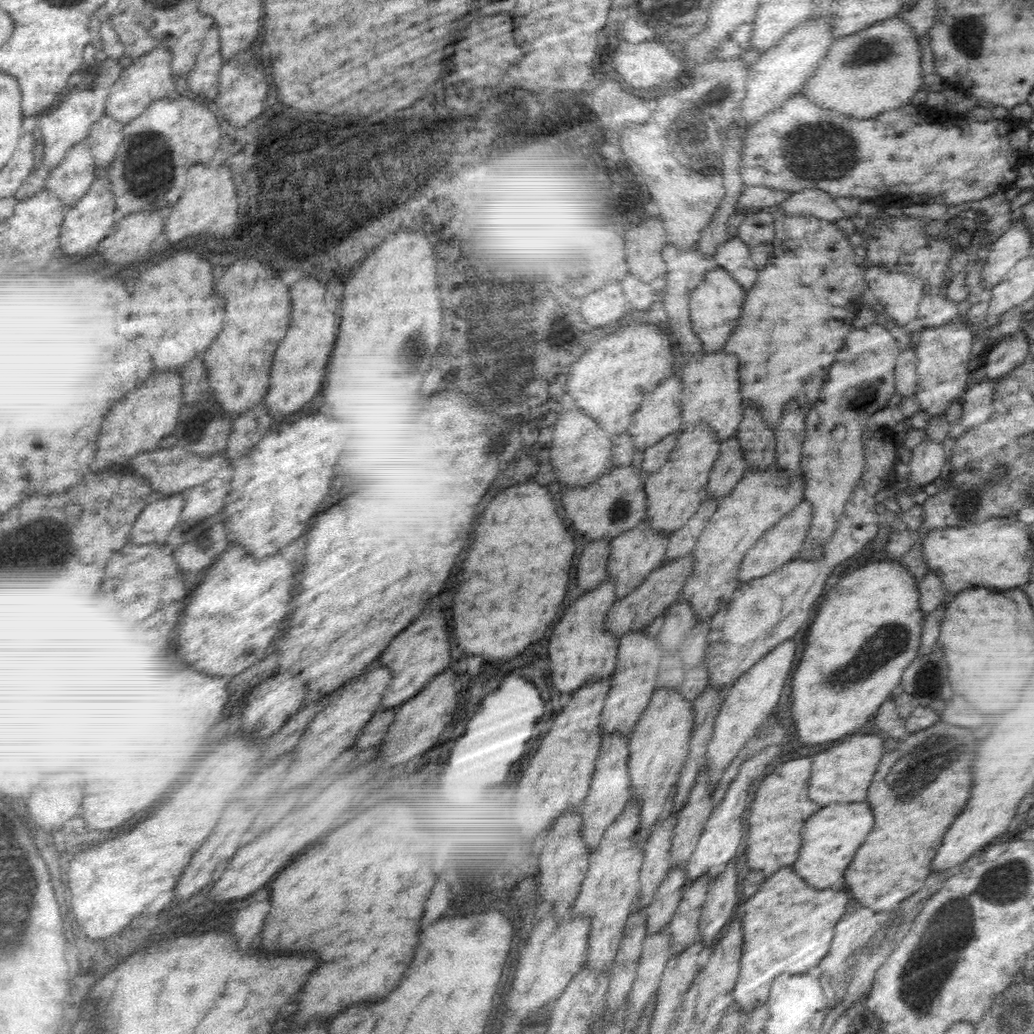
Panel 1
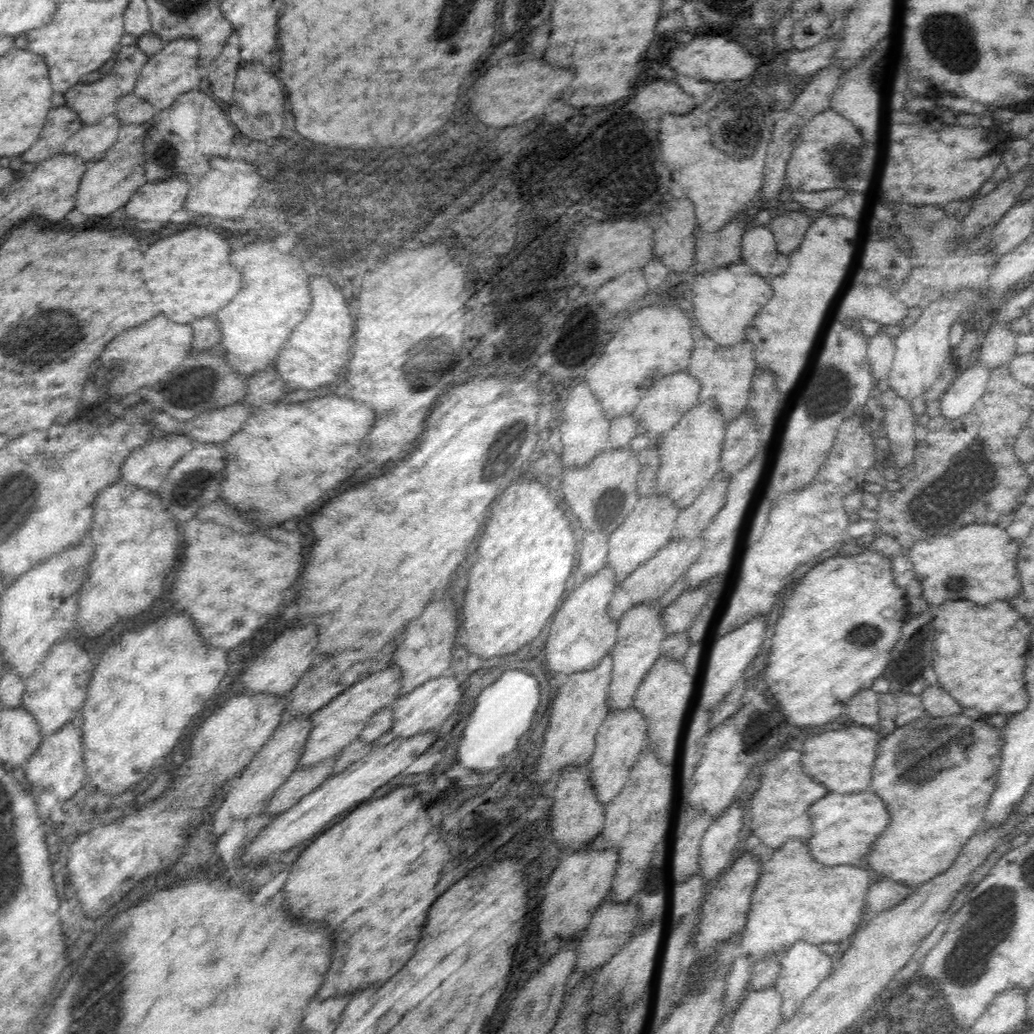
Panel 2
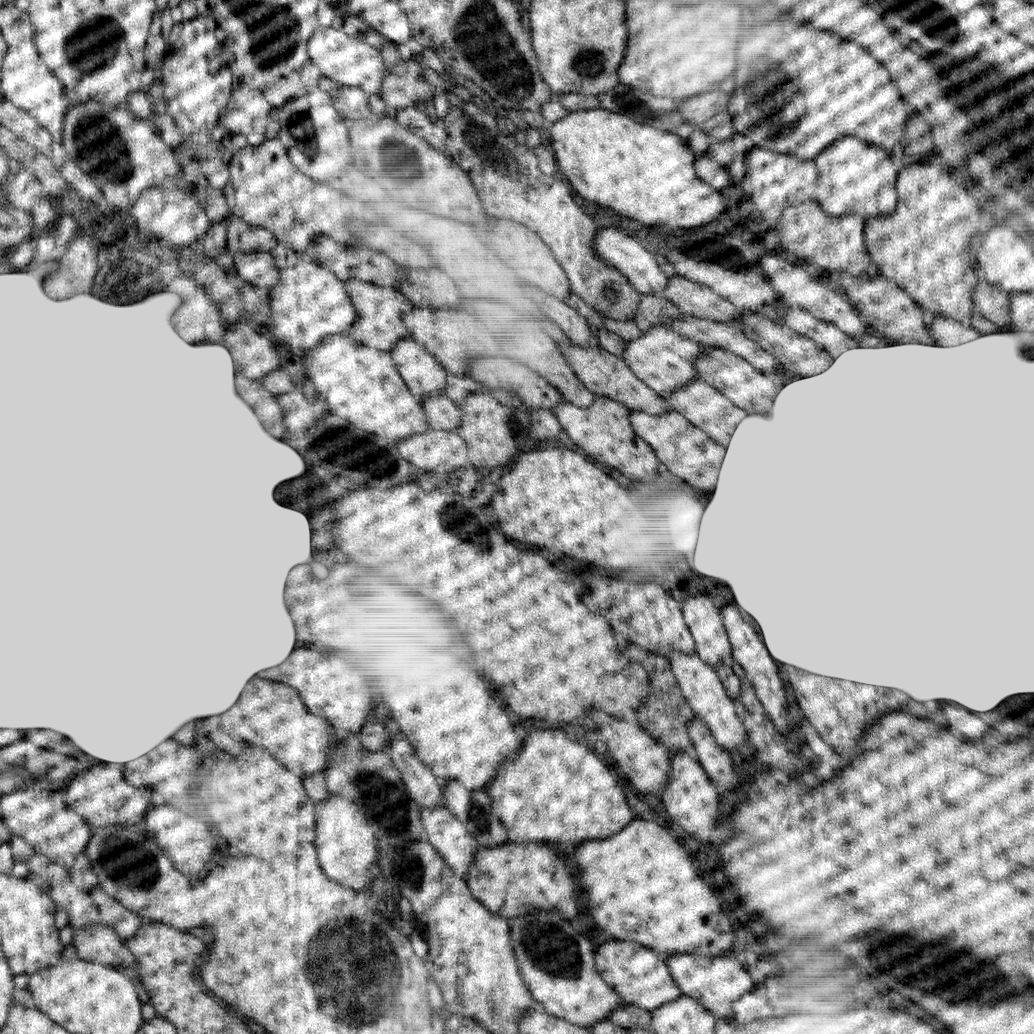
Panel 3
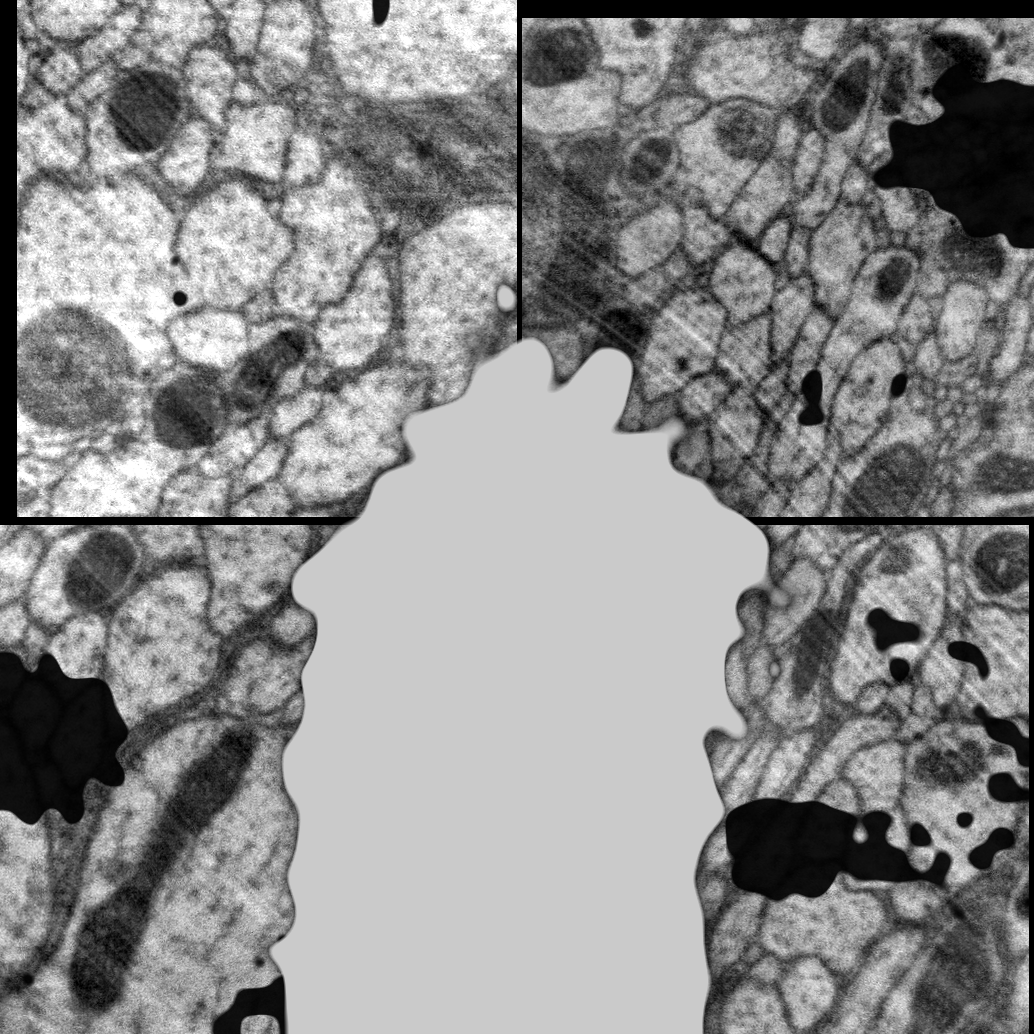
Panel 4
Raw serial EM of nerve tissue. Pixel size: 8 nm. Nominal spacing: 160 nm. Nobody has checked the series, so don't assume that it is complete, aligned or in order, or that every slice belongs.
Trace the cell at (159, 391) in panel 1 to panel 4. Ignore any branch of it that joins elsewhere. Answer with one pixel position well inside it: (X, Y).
(215, 339)

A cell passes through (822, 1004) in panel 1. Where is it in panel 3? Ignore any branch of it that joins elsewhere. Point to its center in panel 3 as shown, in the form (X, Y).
(1006, 259)

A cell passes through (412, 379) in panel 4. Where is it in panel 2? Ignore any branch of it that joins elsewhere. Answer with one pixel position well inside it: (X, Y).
(295, 452)

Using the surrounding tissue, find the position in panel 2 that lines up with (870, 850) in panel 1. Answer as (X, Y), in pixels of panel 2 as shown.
(880, 840)

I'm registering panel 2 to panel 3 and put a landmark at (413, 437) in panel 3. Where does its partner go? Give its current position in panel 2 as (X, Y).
(613, 379)

